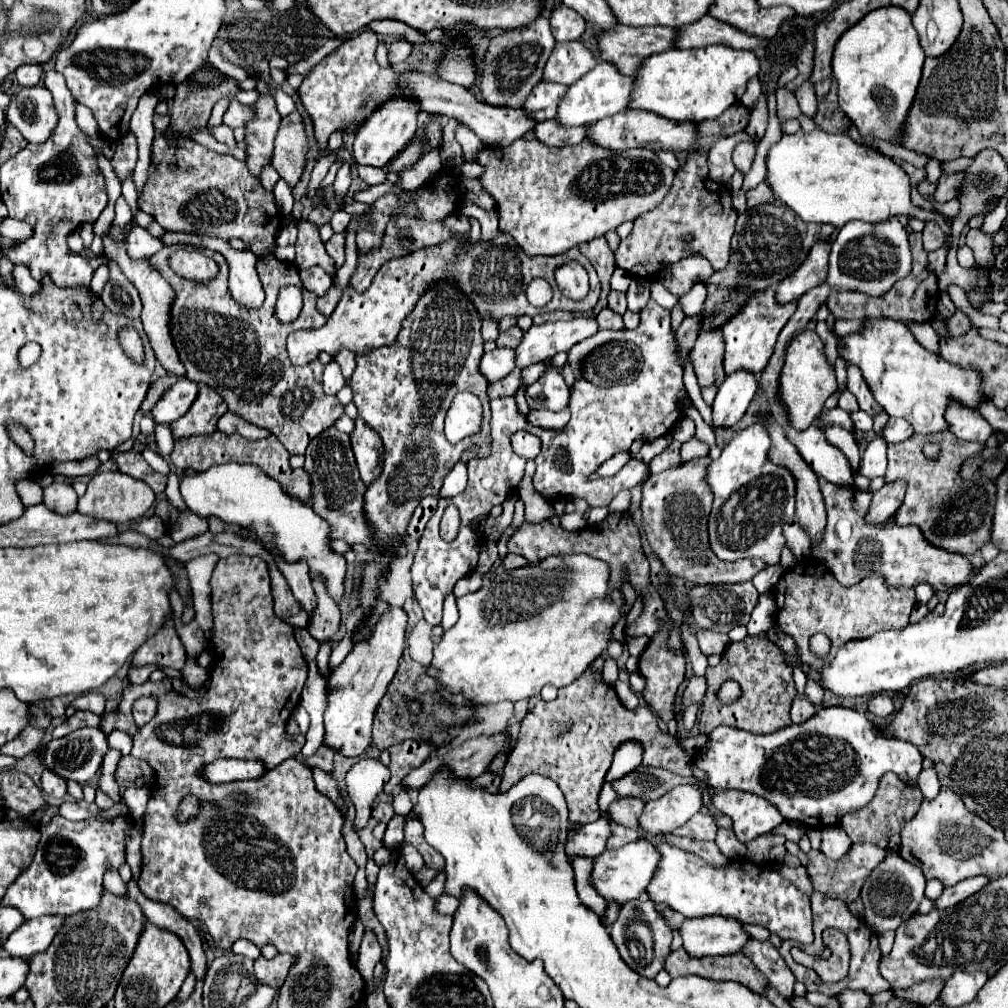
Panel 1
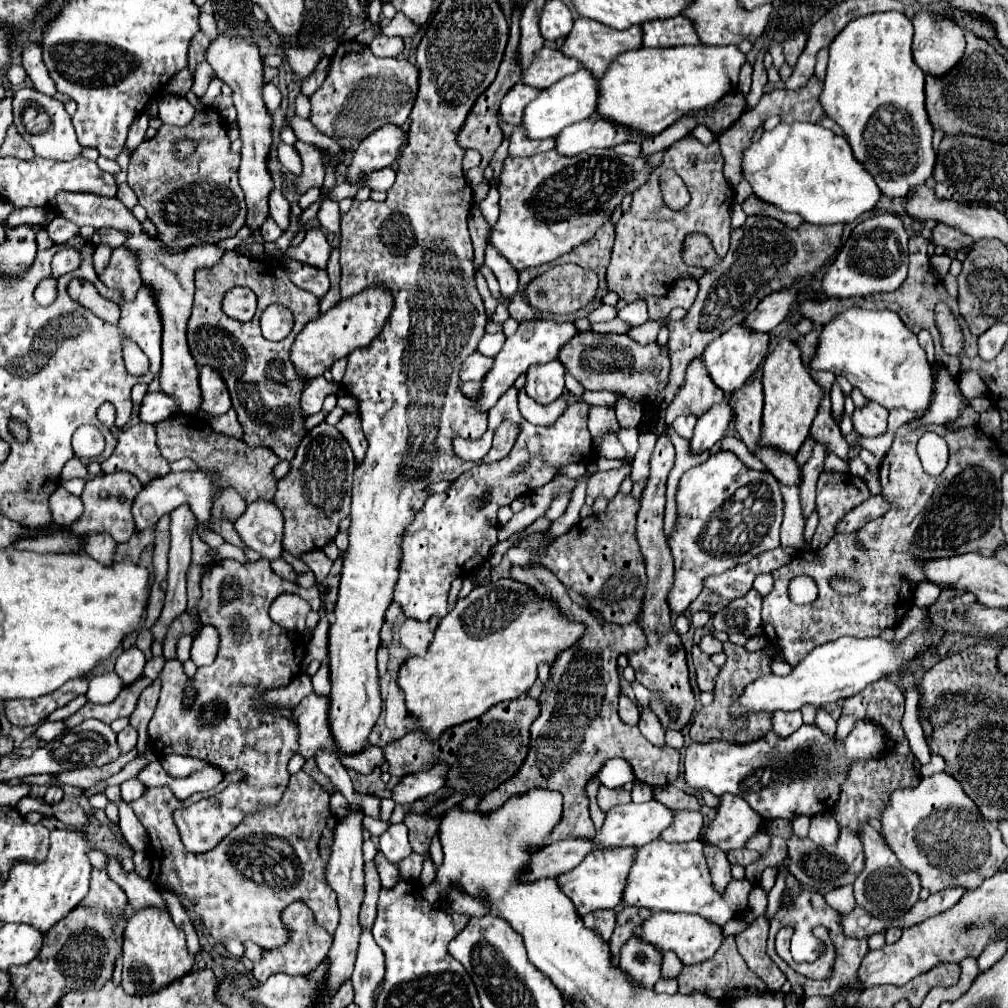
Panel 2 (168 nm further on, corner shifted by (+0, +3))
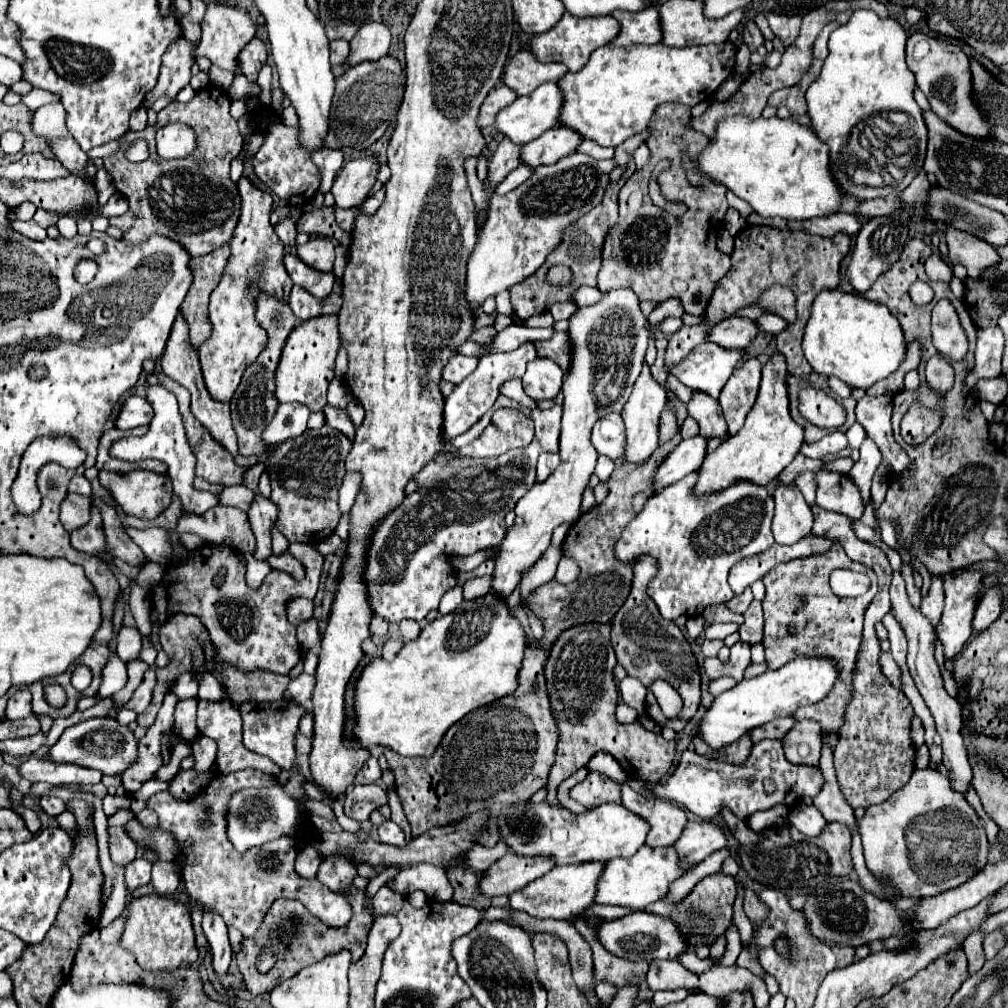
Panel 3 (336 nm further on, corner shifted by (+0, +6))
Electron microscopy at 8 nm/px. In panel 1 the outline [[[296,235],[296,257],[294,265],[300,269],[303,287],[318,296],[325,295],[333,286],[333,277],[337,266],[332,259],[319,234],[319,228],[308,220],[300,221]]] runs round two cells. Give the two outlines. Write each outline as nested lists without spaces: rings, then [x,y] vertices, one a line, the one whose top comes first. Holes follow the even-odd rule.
[[[308,220],[300,221],[296,235],[296,257],[294,265],[300,270],[320,269],[334,277],[337,266],[332,259],[319,234],[319,228]]]
[[[320,269],[300,270],[300,278],[303,287],[306,287],[308,291],[315,292],[318,296],[328,293],[334,281],[332,276]]]

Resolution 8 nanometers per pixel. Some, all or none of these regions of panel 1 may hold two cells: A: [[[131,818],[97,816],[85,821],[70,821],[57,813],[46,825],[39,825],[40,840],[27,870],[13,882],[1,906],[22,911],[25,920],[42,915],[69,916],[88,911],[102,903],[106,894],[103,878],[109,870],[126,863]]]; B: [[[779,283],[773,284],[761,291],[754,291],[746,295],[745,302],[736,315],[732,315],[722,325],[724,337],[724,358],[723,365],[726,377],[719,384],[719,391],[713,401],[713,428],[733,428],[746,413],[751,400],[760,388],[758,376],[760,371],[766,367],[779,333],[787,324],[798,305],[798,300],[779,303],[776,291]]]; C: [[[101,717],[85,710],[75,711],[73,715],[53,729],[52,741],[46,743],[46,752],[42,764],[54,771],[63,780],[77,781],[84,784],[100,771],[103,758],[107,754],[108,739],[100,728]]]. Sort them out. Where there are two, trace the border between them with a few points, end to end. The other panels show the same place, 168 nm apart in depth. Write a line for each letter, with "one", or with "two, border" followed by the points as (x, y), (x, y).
A: one
B: two, border (726, 374), (743, 368), (751, 370), (756, 375)
C: two, border (99, 728), (96, 726), (83, 726), (64, 736), (53, 739)

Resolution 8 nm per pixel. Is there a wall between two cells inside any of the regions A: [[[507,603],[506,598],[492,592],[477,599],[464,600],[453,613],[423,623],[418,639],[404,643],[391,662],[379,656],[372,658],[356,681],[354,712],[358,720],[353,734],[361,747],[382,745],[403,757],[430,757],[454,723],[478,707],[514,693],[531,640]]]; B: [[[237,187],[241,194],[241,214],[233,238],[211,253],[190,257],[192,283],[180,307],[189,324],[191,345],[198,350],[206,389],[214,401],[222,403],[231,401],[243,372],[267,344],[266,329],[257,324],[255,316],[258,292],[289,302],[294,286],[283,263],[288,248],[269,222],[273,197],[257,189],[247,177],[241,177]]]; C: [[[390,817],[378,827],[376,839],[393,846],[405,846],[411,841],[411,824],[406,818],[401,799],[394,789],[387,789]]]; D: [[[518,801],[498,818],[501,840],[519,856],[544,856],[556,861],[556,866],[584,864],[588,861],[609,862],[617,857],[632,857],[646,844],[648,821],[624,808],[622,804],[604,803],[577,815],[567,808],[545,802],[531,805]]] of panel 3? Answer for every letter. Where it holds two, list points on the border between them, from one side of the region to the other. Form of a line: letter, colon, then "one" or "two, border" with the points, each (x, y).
A: one
B: two, border (228, 243), (228, 260), (219, 282), (210, 292), (207, 306), (211, 333), (198, 349)
C: two, border (389, 818), (402, 830), (407, 842)
D: one

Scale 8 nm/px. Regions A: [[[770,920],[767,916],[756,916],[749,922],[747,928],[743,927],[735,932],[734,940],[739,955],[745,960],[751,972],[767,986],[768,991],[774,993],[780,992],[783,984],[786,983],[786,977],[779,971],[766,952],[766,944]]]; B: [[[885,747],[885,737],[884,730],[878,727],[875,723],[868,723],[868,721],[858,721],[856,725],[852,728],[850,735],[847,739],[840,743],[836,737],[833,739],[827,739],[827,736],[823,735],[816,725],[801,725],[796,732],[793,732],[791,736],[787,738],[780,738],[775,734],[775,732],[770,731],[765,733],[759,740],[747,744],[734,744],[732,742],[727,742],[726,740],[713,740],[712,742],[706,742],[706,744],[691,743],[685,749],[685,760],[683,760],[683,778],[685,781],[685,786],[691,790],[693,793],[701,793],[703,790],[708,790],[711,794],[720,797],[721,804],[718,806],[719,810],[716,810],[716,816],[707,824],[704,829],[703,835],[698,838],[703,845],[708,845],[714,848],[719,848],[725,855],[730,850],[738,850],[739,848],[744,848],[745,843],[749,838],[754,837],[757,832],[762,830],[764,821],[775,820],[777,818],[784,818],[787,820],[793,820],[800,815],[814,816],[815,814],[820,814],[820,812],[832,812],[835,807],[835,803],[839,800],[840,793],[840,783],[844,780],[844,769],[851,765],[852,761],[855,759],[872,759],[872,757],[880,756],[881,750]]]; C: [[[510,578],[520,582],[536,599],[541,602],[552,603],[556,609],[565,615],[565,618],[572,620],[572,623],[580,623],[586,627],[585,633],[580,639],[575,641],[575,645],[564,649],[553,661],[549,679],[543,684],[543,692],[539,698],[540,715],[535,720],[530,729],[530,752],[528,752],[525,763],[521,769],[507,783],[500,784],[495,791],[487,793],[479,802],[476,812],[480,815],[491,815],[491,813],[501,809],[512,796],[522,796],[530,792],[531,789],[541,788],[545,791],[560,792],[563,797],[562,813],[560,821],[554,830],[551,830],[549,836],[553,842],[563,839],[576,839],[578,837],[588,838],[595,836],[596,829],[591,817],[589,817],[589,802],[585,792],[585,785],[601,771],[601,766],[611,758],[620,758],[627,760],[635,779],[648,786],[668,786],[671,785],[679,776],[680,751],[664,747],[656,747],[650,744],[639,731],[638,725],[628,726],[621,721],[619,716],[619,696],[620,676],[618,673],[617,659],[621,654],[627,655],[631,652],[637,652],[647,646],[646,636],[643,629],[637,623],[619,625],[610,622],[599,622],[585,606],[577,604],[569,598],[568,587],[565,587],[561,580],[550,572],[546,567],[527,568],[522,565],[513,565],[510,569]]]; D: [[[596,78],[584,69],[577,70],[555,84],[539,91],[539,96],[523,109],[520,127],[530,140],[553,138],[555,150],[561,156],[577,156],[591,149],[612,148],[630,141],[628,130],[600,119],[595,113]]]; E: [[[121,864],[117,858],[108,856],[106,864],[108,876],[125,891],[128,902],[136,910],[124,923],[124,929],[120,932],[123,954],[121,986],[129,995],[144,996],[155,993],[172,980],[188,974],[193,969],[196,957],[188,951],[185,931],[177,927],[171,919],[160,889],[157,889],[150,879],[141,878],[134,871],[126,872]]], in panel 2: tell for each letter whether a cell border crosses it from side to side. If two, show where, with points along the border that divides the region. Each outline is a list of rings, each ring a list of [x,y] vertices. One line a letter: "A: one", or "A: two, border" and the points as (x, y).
A: one
B: two, border (720, 797), (723, 794), (738, 795), (764, 820)
C: one
D: two, border (595, 115), (590, 115), (581, 121), (570, 123), (554, 139)
E: two, border (165, 909), (158, 906), (150, 906), (136, 911)

